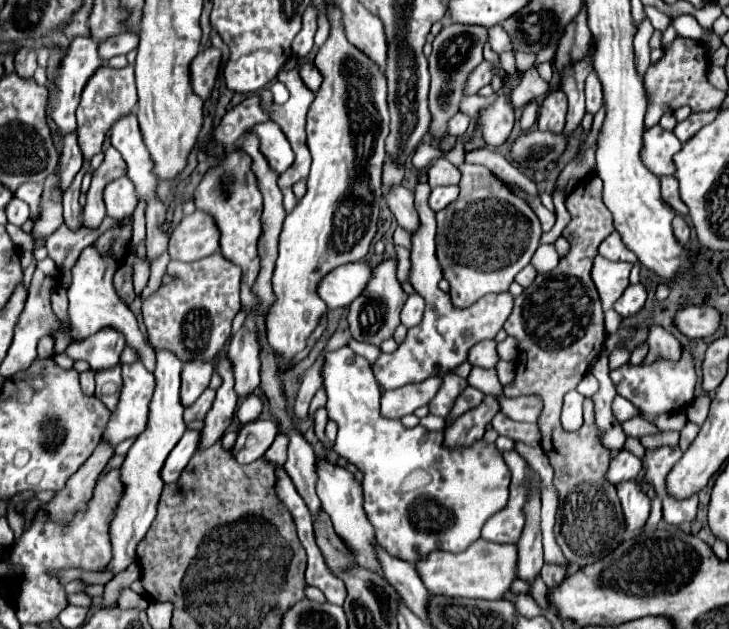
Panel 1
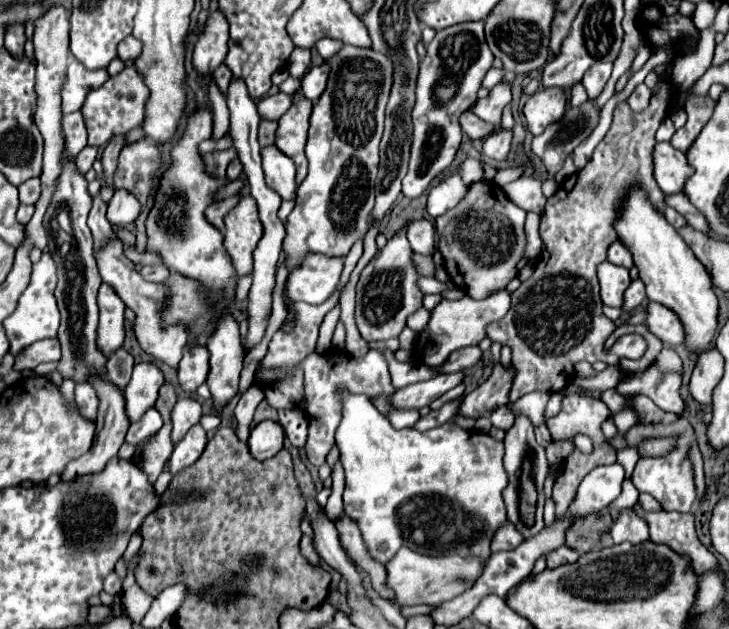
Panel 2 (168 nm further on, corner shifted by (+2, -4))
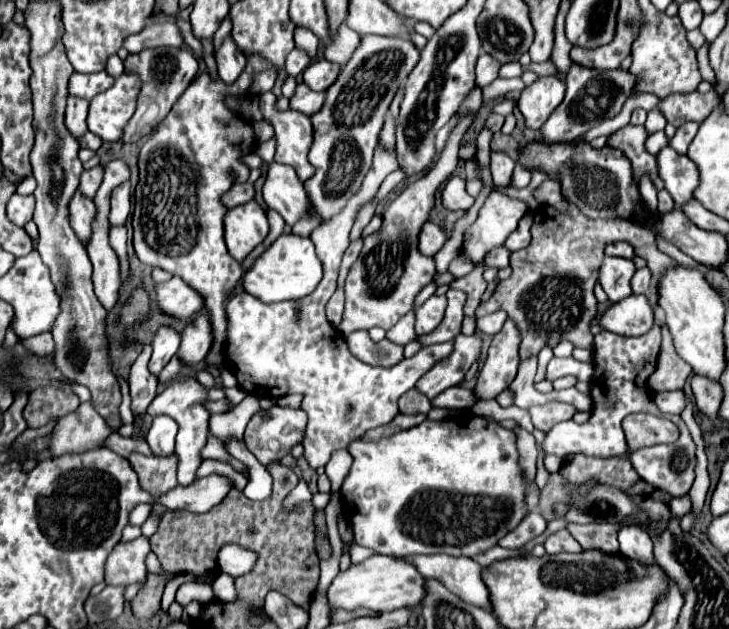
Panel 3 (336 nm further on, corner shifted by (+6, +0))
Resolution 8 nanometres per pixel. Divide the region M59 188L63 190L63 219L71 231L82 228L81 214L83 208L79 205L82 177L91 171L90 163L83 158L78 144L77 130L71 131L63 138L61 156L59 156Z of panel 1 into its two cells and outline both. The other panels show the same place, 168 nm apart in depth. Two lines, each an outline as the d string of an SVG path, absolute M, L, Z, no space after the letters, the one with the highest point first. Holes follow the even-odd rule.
M77 130L71 131L63 138L61 156L59 156L59 188L66 190L73 182L74 176L81 171L85 159L78 144Z
M88 160L83 161L81 171L74 176L73 182L70 187L63 190L63 219L64 224L68 226L71 231L77 232L82 228L83 223L81 220L81 214L83 208L79 205L79 196L81 193L82 177L85 173L91 171L90 163Z

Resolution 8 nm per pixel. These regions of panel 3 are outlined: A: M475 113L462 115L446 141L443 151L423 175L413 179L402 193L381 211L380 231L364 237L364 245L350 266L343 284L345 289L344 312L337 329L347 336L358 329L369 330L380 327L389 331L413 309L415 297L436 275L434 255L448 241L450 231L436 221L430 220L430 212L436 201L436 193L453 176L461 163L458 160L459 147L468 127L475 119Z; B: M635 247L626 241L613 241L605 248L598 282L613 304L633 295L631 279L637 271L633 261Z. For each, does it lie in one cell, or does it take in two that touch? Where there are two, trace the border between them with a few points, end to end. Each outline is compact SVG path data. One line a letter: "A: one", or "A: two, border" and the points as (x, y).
A: two, border (429, 220), (422, 226), (419, 232), (418, 248), (423, 254), (433, 256)
B: two, border (605, 256), (612, 255), (632, 259)

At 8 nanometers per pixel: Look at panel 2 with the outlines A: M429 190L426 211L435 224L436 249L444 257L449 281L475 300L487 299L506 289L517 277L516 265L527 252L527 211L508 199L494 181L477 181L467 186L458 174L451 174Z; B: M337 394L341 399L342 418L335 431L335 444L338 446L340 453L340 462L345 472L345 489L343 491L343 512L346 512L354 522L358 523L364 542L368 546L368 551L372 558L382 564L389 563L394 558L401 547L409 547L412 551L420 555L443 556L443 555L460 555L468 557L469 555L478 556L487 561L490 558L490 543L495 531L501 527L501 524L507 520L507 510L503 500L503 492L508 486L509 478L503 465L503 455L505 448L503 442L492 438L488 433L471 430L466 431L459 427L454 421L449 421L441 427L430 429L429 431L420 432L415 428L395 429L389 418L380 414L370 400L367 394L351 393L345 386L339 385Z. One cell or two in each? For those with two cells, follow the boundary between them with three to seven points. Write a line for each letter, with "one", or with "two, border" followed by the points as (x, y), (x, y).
A: two, border (467, 186), (463, 196), (455, 205), (432, 219)
B: one

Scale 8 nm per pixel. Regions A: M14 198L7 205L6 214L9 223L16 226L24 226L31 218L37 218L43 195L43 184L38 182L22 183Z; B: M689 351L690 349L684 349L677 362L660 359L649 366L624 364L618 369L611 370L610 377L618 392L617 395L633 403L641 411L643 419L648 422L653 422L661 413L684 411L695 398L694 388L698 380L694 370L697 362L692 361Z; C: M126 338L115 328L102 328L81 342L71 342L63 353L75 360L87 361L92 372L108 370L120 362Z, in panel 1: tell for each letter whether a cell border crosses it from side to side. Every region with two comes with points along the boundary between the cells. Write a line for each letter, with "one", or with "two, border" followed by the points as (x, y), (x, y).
A: two, border (14, 197), (20, 198), (27, 204), (31, 217)
B: one
C: one

